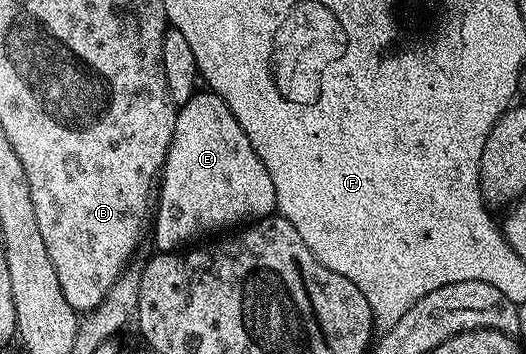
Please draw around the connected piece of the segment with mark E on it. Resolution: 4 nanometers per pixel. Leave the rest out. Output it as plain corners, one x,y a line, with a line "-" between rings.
198,92
191,96
191,100
180,103
173,139
159,175
159,193
155,198
151,238
153,234
156,249
161,252
180,251
201,240
196,238
201,238
212,230
228,231
250,220
270,217
276,208
275,184
271,184
271,176
267,168
263,168
263,160
259,160
255,148
251,148
247,132
243,132
243,128
239,128
239,120
231,116
231,108
227,108
220,96
212,92

